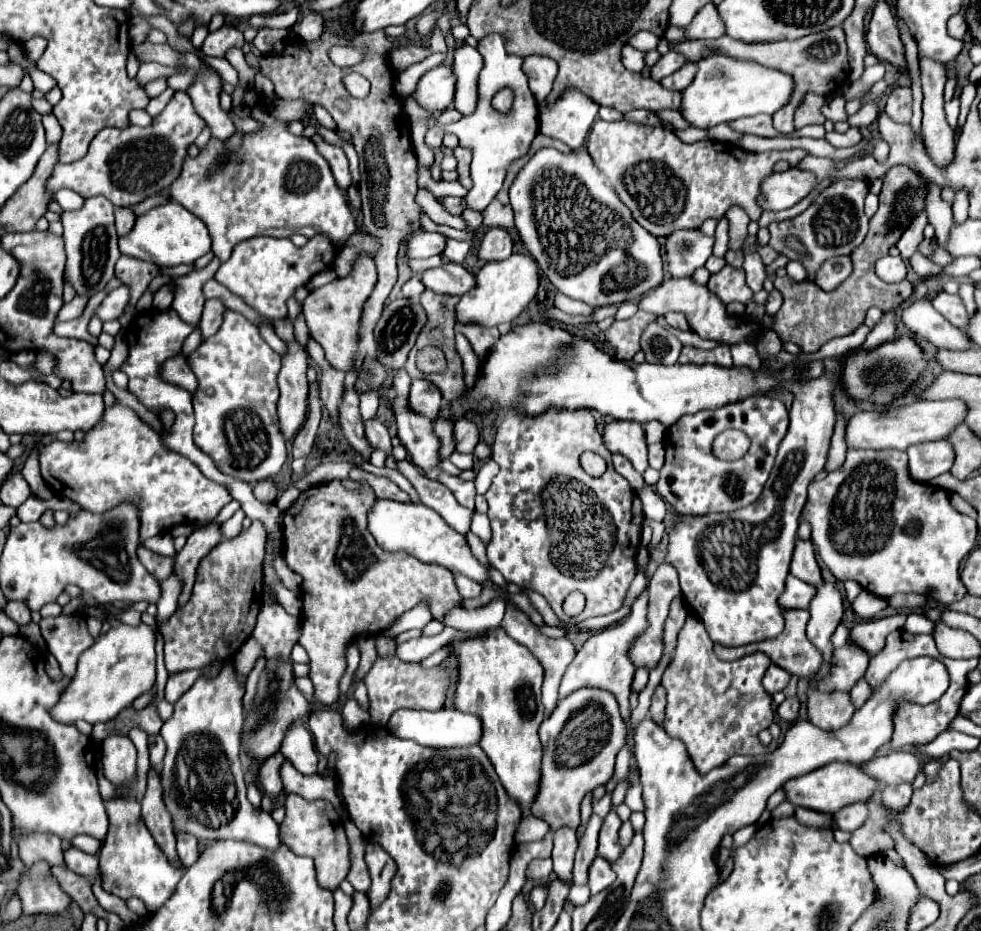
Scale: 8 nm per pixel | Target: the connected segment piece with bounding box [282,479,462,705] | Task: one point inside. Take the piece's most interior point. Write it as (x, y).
(326, 538)

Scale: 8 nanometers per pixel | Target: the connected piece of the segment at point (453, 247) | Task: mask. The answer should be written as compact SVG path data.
M446 237L446 246L443 255L452 262L464 263L464 259L466 259L466 255L468 255L468 249L470 249L468 243Z

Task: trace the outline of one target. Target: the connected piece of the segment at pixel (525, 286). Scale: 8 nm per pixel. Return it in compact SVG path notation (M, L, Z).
M514 253L508 259L486 263L476 275L476 287L462 295L456 305L456 323L458 325L482 325L496 327L500 323L512 323L532 301L538 289L538 265L530 255Z

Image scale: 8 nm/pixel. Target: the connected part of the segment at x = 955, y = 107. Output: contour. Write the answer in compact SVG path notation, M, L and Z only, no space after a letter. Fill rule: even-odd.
M954 97L952 101L946 103L946 115L948 115L948 123L952 125L952 129L956 127L956 121L958 121L958 113L960 113L960 99Z

